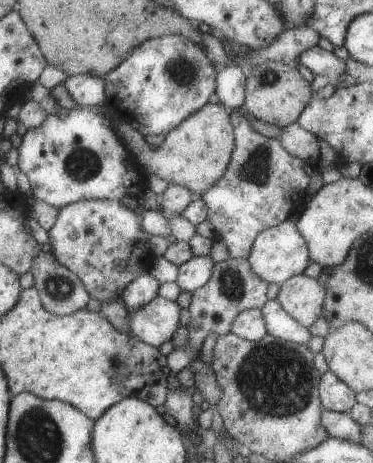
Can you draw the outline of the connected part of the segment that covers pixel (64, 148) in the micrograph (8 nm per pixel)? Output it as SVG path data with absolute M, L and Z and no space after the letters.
M77 106L74 109L61 109L57 114L47 115L41 126L35 130L29 129L22 136L16 170L21 170L27 175L35 198L58 209L89 199L117 199L120 201L125 196L130 196L141 200L148 187L143 172L144 168L127 150L110 120L104 116L102 106Z

